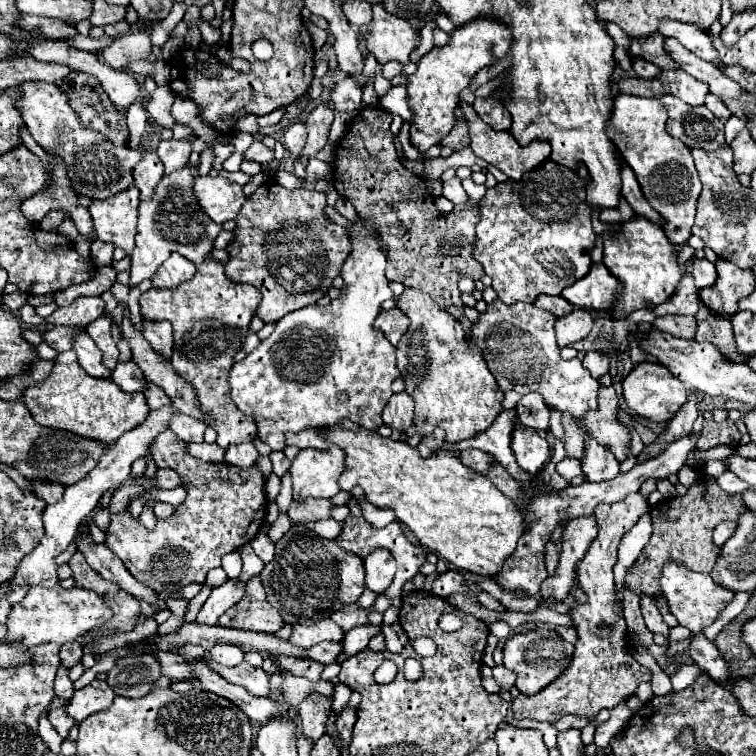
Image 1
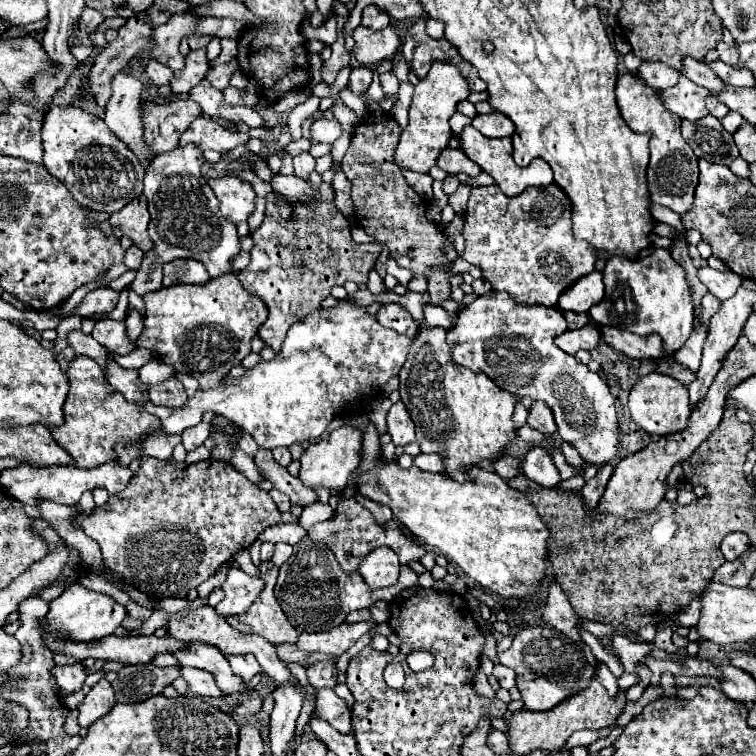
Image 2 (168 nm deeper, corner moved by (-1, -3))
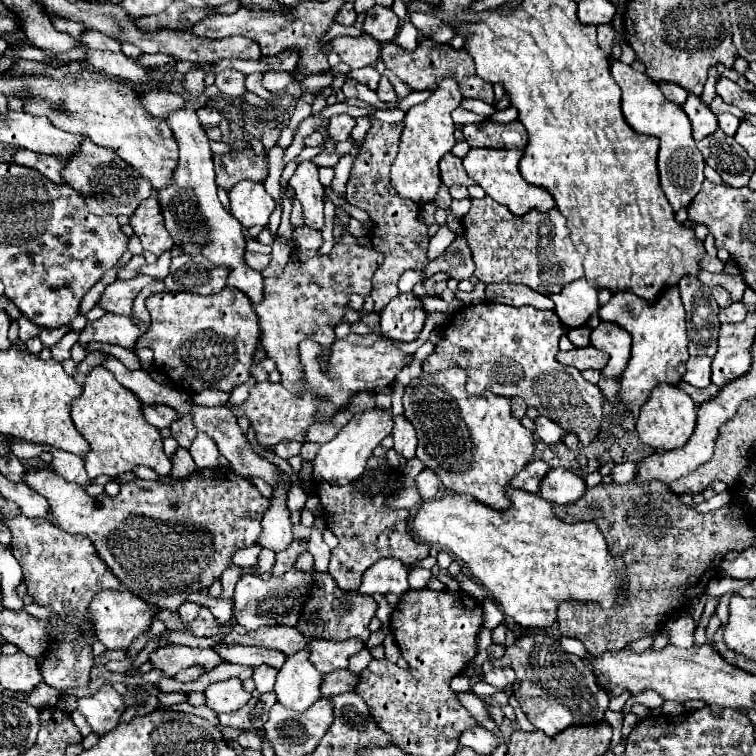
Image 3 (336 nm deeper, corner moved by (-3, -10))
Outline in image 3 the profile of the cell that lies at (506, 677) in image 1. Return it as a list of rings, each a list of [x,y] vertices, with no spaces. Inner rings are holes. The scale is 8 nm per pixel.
[[[489,660],[483,664],[483,674],[485,674],[485,682],[495,686],[497,690],[515,682],[515,672],[511,668],[497,668]]]

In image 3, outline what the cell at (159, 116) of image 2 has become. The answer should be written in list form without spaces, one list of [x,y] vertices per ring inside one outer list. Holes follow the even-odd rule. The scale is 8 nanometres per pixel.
[[[85,70],[83,80],[77,84],[41,76],[37,78],[37,84],[33,84],[33,92],[41,92],[45,100],[65,100],[65,104],[73,108],[73,116],[65,116],[65,112],[53,112],[45,100],[33,100],[33,104],[27,100],[25,112],[35,116],[49,116],[57,128],[115,150],[121,160],[125,160],[145,180],[149,180],[153,190],[161,190],[173,184],[173,172],[177,168],[177,142],[173,140],[173,132],[163,118],[153,118],[143,110],[141,96],[129,88],[129,84],[117,84],[105,74]]]

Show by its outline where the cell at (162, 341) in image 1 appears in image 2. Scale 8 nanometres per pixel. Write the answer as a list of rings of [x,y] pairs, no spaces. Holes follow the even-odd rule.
[[[171,375],[167,381],[151,385],[149,397],[153,403],[165,405],[165,407],[179,407],[187,401],[185,389],[183,389],[181,381],[177,381],[177,375]]]

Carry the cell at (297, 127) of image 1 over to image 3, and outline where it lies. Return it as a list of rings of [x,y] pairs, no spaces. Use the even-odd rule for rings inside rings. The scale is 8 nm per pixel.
[[[303,162],[297,166],[295,174],[289,180],[291,188],[297,194],[297,200],[303,204],[303,218],[309,228],[321,230],[325,226],[323,218],[323,196],[325,188],[319,182],[317,166],[313,162]]]

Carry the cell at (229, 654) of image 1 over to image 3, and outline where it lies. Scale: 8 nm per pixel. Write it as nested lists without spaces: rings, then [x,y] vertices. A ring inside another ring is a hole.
[[[265,664],[253,668],[253,682],[255,682],[255,686],[257,686],[257,690],[259,690],[261,694],[273,690],[275,676],[277,676],[277,670],[275,670],[275,668],[269,668],[269,666],[265,666]]]

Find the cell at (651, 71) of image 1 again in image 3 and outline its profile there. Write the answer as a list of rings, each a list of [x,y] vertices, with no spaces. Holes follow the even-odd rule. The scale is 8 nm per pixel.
[[[665,82],[665,84],[659,84],[661,86],[661,92],[665,94],[665,98],[669,98],[671,102],[675,102],[675,104],[683,104],[685,100],[687,100],[687,96],[689,96],[689,92],[685,92],[681,86],[677,86],[677,84],[673,84],[673,82]]]

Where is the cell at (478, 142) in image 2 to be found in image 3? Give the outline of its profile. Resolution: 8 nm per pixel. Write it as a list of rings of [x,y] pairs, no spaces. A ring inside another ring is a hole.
[[[470,148],[469,154],[463,158],[463,166],[469,172],[469,176],[473,180],[477,180],[477,184],[495,202],[507,206],[511,210],[511,214],[523,216],[531,210],[549,212],[551,208],[555,208],[553,196],[549,196],[549,192],[545,192],[543,188],[533,188],[531,184],[525,184],[525,180],[521,178],[521,172],[519,172],[521,158],[523,158],[523,152],[519,149]]]

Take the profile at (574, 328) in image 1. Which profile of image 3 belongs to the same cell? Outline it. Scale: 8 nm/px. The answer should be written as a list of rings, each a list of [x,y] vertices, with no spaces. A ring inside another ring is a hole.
[[[585,346],[585,348],[577,348],[577,350],[571,350],[571,352],[559,352],[557,354],[557,360],[565,366],[573,366],[577,370],[587,370],[587,368],[593,368],[593,370],[603,370],[609,356],[605,356],[605,352],[593,348],[593,346]]]

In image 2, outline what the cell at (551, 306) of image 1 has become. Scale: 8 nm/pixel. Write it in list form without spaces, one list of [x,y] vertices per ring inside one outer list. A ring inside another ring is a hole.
[[[563,311],[563,317],[567,321],[567,329],[579,329],[589,323],[587,313],[575,313],[575,311]]]

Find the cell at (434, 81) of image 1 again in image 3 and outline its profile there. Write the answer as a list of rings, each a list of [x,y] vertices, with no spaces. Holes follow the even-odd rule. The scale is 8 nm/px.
[[[443,80],[427,102],[417,104],[405,112],[399,154],[391,164],[391,184],[401,198],[413,202],[431,202],[435,198],[441,186],[437,164],[455,146],[455,124],[451,120],[451,112],[461,104],[461,98],[463,94],[459,92],[457,82]]]

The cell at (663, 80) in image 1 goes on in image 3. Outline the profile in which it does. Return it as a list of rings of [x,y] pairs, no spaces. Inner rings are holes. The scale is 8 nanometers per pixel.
[[[691,94],[681,108],[687,114],[687,118],[691,120],[695,140],[703,140],[717,130],[717,116],[713,112],[709,112],[709,108],[697,96]]]

